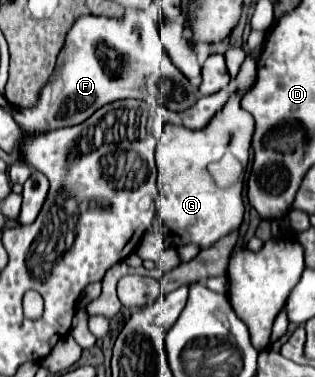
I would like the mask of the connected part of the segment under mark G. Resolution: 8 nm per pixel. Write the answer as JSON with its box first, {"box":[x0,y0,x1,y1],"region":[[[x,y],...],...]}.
{"box":[156,92,254,248],"region":[[[238,92],[238,96],[234,96],[234,100],[230,100],[230,104],[226,104],[226,108],[222,108],[222,112],[218,112],[218,116],[214,116],[208,126],[200,130],[190,130],[186,126],[168,124],[158,140],[156,184],[160,196],[164,198],[164,206],[168,206],[164,208],[166,212],[162,212],[162,220],[164,226],[172,232],[174,246],[178,246],[180,242],[184,244],[188,240],[188,244],[196,242],[200,248],[208,248],[242,224],[242,182],[236,182],[228,188],[220,188],[208,172],[208,164],[220,160],[230,150],[234,158],[238,158],[242,164],[248,164],[246,160],[250,150],[250,138],[254,132],[254,118],[240,108],[242,94],[244,92]]]}

